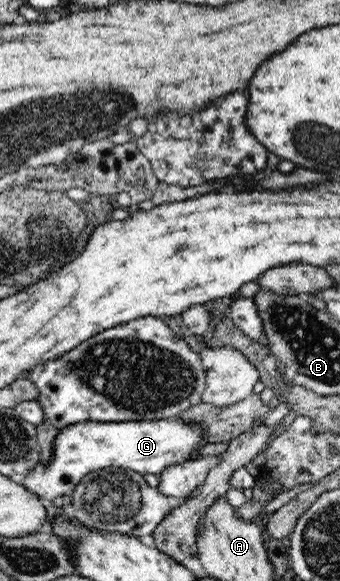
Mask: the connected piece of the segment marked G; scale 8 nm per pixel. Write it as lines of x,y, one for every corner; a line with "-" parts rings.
142,420
142,421
125,421
125,422
96,422
85,421
77,424
70,424
56,434
53,441
53,456
45,462
38,460
36,467
33,467
22,480
17,480
21,486
38,495
40,500
53,501
58,496
64,497
68,492
72,492
78,488
78,484
84,476
88,476
90,472
97,472
100,469
108,469
114,467
116,469
128,468
138,472
140,475
161,474
169,465
177,464
176,462
184,462
184,460
192,460
191,453
194,453
200,446
205,445
203,431
196,424
189,424
182,420

